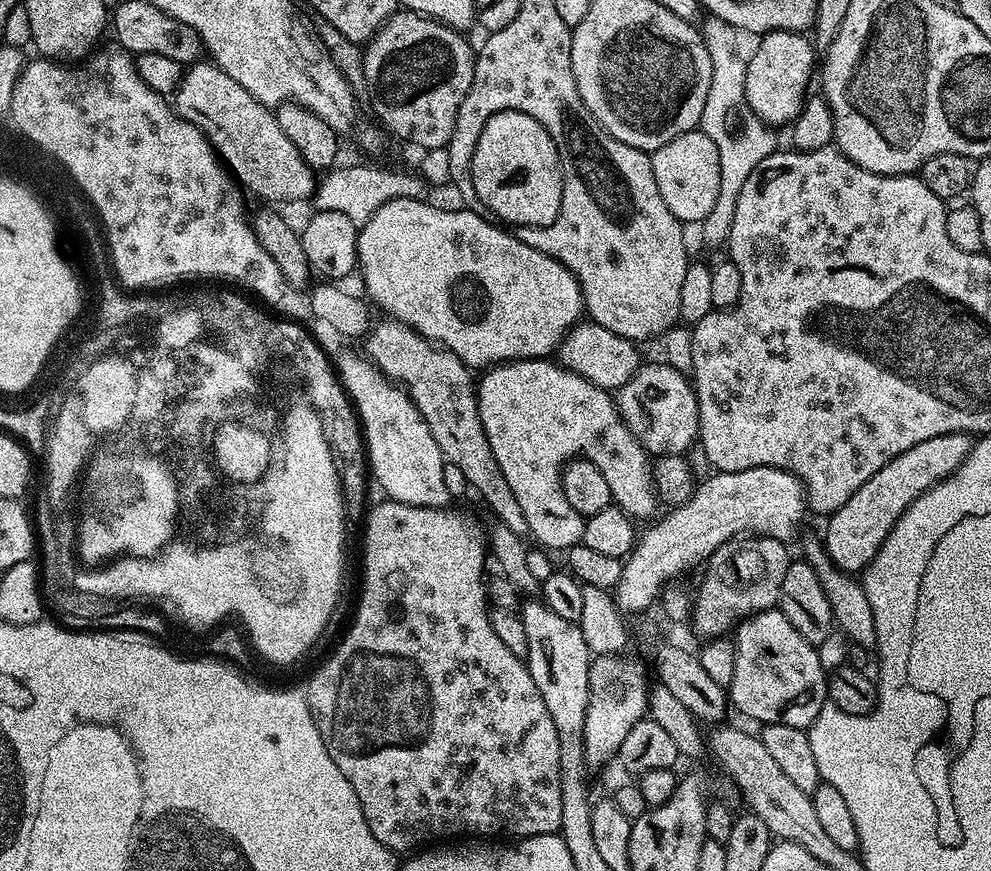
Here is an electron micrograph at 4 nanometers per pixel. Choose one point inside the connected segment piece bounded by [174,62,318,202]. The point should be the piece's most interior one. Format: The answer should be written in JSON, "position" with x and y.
{"position":[245,134]}

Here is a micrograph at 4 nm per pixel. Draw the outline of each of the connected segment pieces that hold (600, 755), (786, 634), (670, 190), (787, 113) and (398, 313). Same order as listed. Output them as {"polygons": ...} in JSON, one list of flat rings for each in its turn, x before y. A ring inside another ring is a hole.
{"polygons":[[[623,655,596,656,590,666,590,702,584,727,584,749,589,769,600,768,620,751,626,734,649,711,649,684,644,668,636,660,623,660]],[[778,610,756,612,752,616,745,616,734,628,734,678,726,689,730,697,730,704,744,716,757,720,757,725,785,724,791,728,812,727,818,714,826,706,828,698,828,677,826,667,820,661,817,645,806,642,794,626,790,626,788,619]],[[693,130,686,134,678,134,678,138,670,138,666,146,658,146,651,153,654,182,658,182,658,194,662,194,662,202,670,209,670,214,678,218,685,226,699,225,714,210,714,202,718,202,718,190,722,186,722,166,718,166,718,146,710,142,705,132]],[[766,32,759,37,759,40,760,45,753,50,752,56,750,52,747,57,746,102,750,102,750,110,754,110,754,114,758,114,758,118,762,118,765,124,769,126,791,125,792,121,804,110,804,101,810,92,808,83,811,80,813,83,814,69,818,64,817,49,807,35,799,32]],[[400,197,386,202,374,212,372,217,359,225,356,262,358,276,364,279,364,288,368,291,367,299,373,305,376,303,391,319,399,320,425,339,447,348,471,370,477,368,487,370,497,364,507,364,509,360,538,360,551,357,560,347,564,336,580,324,585,315,584,296,580,293,580,284,576,280,576,275,566,266,562,266,562,262,534,250,534,246,526,246,526,242,522,242,511,231,503,232,504,228,499,223,491,219,483,220,480,212,469,212,463,206,457,207,458,210,455,212,452,208,435,208,428,203,427,199,412,200,410,197]]]}

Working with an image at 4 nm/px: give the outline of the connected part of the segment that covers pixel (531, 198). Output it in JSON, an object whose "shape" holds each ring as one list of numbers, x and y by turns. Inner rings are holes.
{"shape":[[499,111,487,119,471,160,471,178,481,205,510,226,544,228,560,213,564,185,560,155,551,132,528,112]]}

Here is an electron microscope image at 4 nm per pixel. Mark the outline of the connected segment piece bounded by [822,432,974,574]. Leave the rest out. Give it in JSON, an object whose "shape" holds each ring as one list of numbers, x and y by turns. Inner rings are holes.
{"shape":[[967,432,926,438,926,442,918,442,918,446,910,446,910,450,890,458,874,478,866,478,866,482,850,494,850,499,827,517,822,543,833,564,845,574,856,574,867,568,898,518,921,494,946,479,968,457,973,443,973,437]]}

